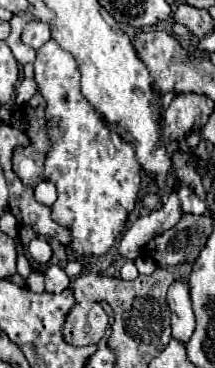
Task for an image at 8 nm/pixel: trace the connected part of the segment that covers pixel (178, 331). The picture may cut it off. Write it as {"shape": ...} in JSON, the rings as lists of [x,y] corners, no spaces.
{"shape":[[[175,280],[169,286],[167,304],[169,304],[169,310],[171,310],[173,338],[187,342],[191,338],[191,332],[195,330],[195,316],[193,316],[193,310],[191,310],[189,284],[185,280]]]}

